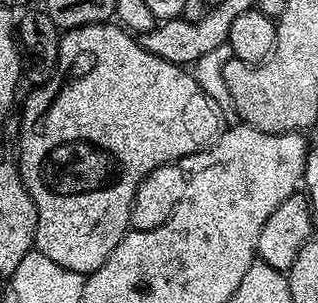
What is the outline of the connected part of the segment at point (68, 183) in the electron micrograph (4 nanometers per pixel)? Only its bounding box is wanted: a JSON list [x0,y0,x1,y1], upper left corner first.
[16,21,224,275]

